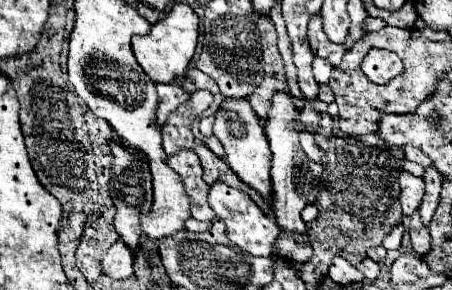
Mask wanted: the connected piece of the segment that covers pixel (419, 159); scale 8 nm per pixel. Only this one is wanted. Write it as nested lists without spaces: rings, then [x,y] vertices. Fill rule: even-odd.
[[[404,146],[404,152],[406,152],[406,158],[408,158],[410,162],[422,164],[424,168],[432,164],[432,162],[430,162],[430,158],[428,158],[426,154],[422,154],[422,150],[418,150],[418,148],[414,148],[414,146]]]

